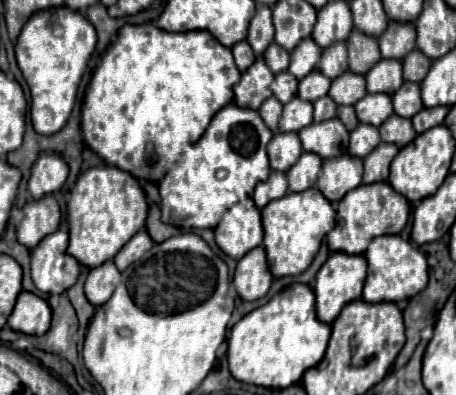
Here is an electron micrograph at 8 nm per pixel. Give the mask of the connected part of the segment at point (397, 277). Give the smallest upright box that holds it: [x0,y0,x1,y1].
[363,236,429,304]

